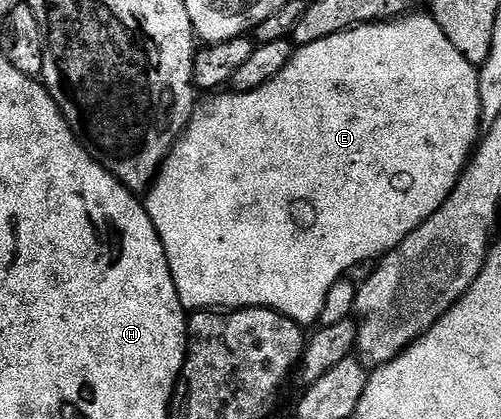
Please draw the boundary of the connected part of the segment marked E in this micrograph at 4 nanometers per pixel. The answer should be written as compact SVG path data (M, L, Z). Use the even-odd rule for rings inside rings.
M402 16L387 22L371 22L368 26L355 26L351 30L344 30L335 36L327 36L327 40L315 40L315 44L307 44L294 49L293 58L283 68L283 72L279 72L279 76L267 80L267 84L242 94L234 94L232 92L214 93L210 97L213 98L210 102L202 101L194 109L191 120L185 126L185 131L177 139L177 143L173 146L171 153L165 157L165 163L161 165L161 169L157 172L157 179L153 181L153 185L149 187L143 198L147 216L151 216L151 224L155 224L155 232L159 232L159 240L163 244L163 252L167 256L167 264L171 268L171 280L175 280L175 288L179 292L179 300L184 304L186 311L218 310L228 312L254 308L274 310L291 320L295 320L302 328L309 328L312 322L314 324L318 321L320 314L323 312L324 301L331 290L331 286L336 281L346 277L350 273L348 270L352 266L357 266L360 262L370 261L369 263L372 263L374 260L380 260L385 255L390 254L404 238L411 236L411 232L415 232L415 228L422 226L445 203L447 196L457 186L458 178L461 177L465 167L468 166L471 155L478 145L479 135L483 130L481 105L479 104L479 80L477 79L479 70L478 67L472 66L467 61L463 56L463 52L459 52L459 48L455 48L455 44L451 44L451 40L447 40L443 28L439 28L439 24L435 19L431 16L424 16L425 18L409 17Z

